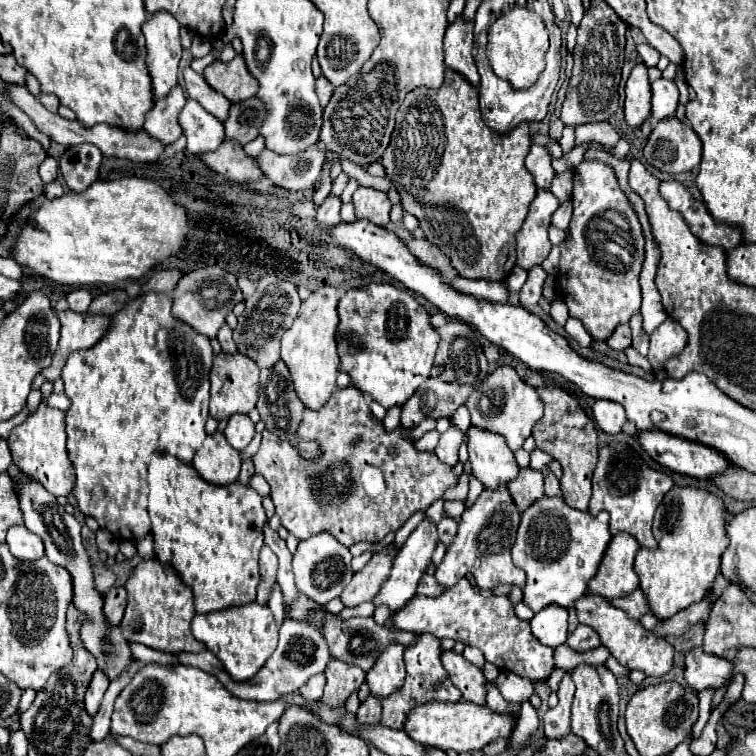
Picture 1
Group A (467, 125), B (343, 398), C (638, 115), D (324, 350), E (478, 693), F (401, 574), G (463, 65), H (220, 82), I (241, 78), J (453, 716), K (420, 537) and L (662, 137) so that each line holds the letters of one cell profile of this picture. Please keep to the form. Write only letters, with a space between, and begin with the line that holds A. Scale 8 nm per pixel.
A
B
C
D
E
F K
G
H I
J
L

